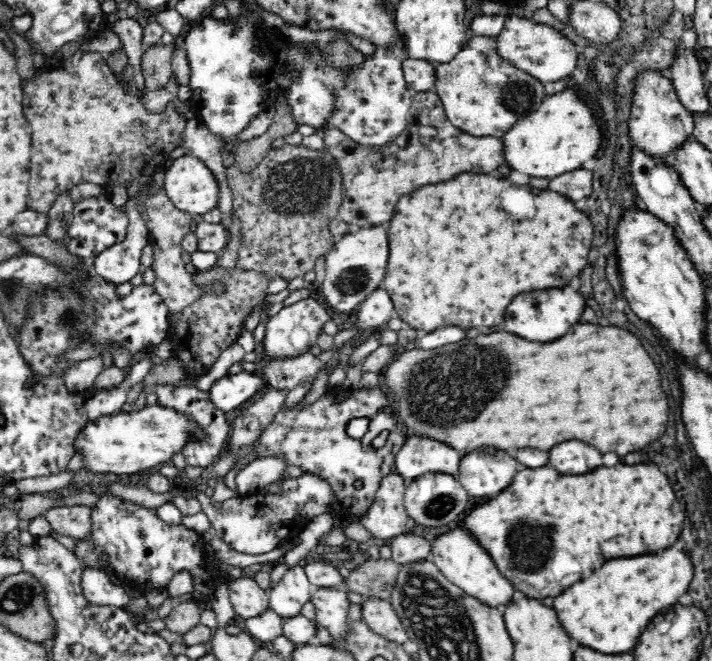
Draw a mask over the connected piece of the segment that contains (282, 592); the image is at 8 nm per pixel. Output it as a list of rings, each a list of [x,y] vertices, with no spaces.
[[[296,565],[270,589],[269,608],[283,619],[300,615],[301,608],[310,600],[312,589],[304,568]]]

